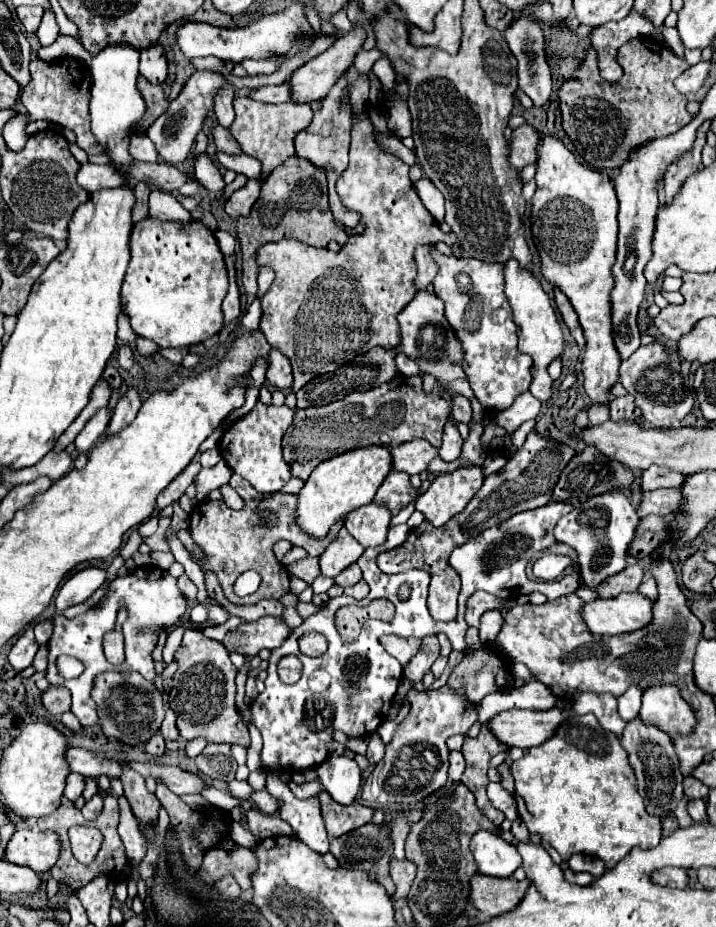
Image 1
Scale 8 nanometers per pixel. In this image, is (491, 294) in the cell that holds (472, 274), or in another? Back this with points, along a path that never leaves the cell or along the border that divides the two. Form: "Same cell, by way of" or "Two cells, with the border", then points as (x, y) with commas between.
Same cell, by way of (482, 284)

